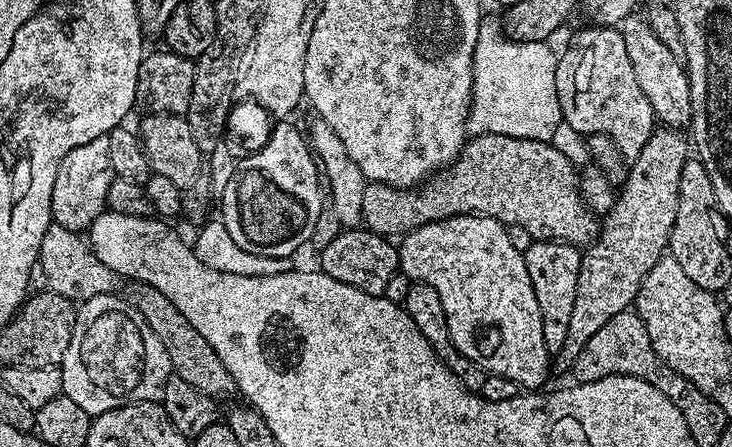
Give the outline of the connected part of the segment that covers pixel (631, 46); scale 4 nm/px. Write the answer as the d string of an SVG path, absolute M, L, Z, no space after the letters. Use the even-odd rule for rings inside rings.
M633 14L627 16L618 28L626 42L626 54L630 54L634 66L634 78L638 78L638 86L642 86L642 94L646 94L657 121L664 126L683 129L692 119L692 88L688 84L685 65L681 57L675 56L658 39L645 17L644 20L640 14Z

